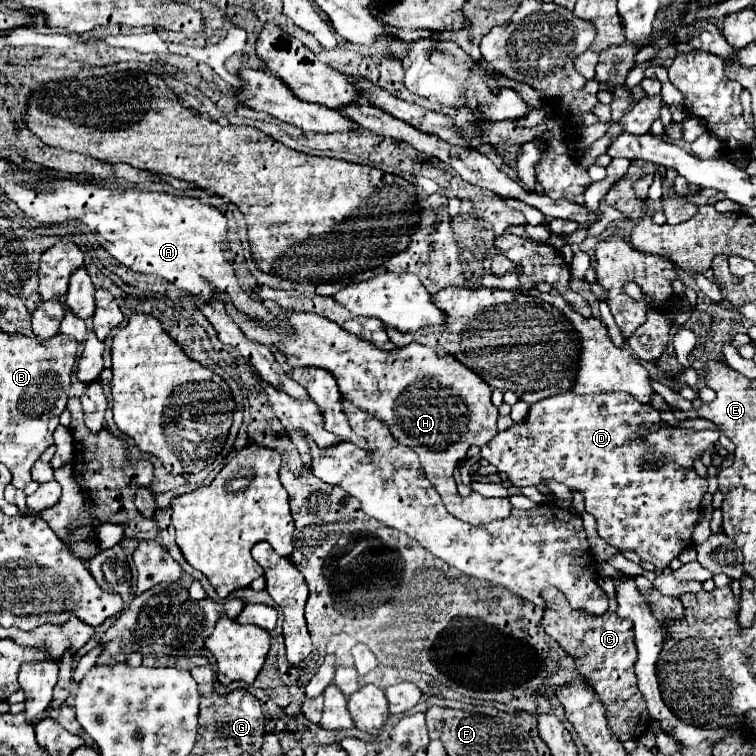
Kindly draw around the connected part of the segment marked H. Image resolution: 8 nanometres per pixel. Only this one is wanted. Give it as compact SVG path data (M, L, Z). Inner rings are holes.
M288 312L288 318L294 332L273 341L284 344L287 363L291 367L314 366L332 372L346 400L386 422L392 436L420 456L420 464L432 486L440 492L446 510L470 524L486 524L510 516L512 504L506 498L484 498L480 494L462 498L454 488L450 490L450 470L468 450L466 444L482 447L498 434L498 408L490 400L492 388L478 374L458 364L454 356L438 356L418 342L394 354L376 348L318 314ZM448 444L452 448L456 444L454 456L448 456Z

